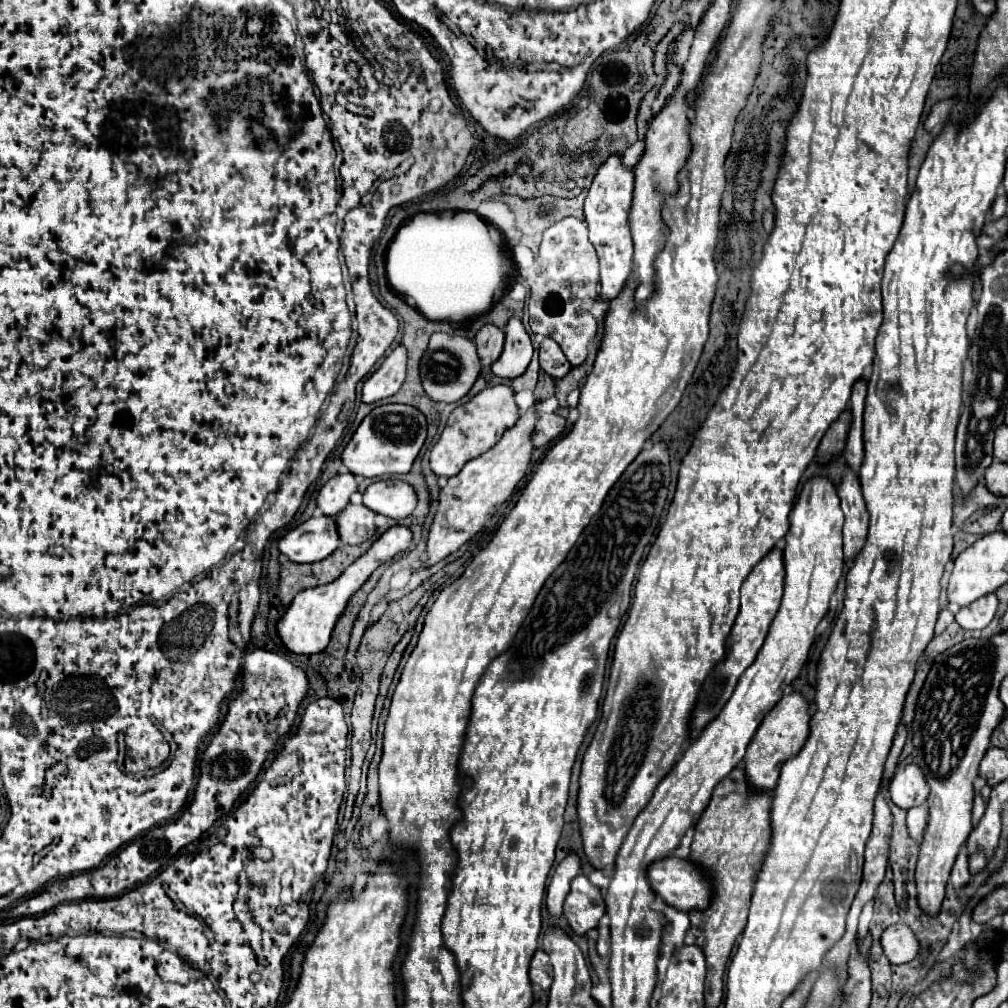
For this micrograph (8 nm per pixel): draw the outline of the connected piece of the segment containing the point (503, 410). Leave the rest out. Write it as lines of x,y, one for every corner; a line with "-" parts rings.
500,384
500,386
490,386
478,392
470,402
460,404
452,410
440,440
430,452
430,470
440,478
440,476
456,476
462,466
468,460
474,460
476,456
488,452
496,440
502,438
502,434
512,428
518,420
518,406
514,402
514,392
512,388

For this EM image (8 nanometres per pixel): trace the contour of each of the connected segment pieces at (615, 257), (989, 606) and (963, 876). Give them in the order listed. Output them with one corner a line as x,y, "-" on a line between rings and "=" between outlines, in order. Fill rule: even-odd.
610,156
598,170
584,202
584,214
586,214
586,224
590,232
588,238
596,248
598,264
600,264
600,298
602,300
612,300
622,290
624,280
628,278
632,270
632,234
630,234
630,224
628,224
632,194
634,194
632,170
628,170
622,164
620,156
=
986,594
984,598
978,598
976,602
960,608
956,612
956,622
966,630
982,630
992,622
996,606
998,606
996,594
=
966,844
960,848
958,856
956,856
956,862
952,866
952,872
950,872
950,884
958,890
962,888
966,882
970,880
970,872
968,872
968,848

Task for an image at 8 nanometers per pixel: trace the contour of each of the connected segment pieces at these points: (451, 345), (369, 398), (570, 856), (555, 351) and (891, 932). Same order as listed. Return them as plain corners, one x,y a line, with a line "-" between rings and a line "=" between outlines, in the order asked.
436,332
430,338
428,350
420,360
420,378
424,392
434,402
458,402
468,394
472,384
476,382
482,364
476,354
476,344
464,336
450,336
444,332
=
396,346
382,366
364,382
362,402
372,404
396,394
406,376
406,352
404,346
=
570,850
566,854
566,858
558,864
558,868
550,880
548,892
546,892
546,906
552,916
562,914
562,904
570,890
570,882
574,876
578,876
578,872
580,872
580,858
576,856
576,852
=
544,338
540,344
540,368
552,378
564,378
570,372
566,356
552,338
=
902,922
886,928
882,934
882,948
888,956
890,964
906,964
916,958
920,950
920,942
916,934

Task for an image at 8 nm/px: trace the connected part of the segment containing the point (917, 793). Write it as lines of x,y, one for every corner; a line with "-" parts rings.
908,764
902,772
896,772
890,782
892,802
904,810
920,806
928,798
928,794
930,790
918,764

